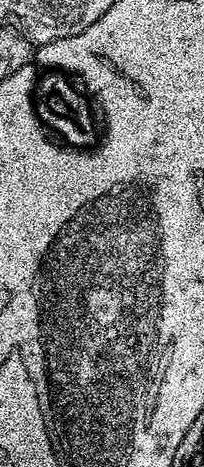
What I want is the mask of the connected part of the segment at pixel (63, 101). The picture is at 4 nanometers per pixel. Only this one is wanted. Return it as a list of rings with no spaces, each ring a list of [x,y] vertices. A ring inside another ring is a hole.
[[[34,51],[29,63],[29,112],[33,112],[33,120],[37,120],[37,128],[41,128],[41,140],[45,140],[49,148],[57,148],[57,152],[77,152],[77,156],[93,156],[93,152],[105,148],[105,140],[109,140],[109,116],[105,116],[105,104],[97,100],[97,92],[89,88],[89,80],[93,80],[93,72],[85,76],[85,72],[65,68],[65,64],[45,64]]]

